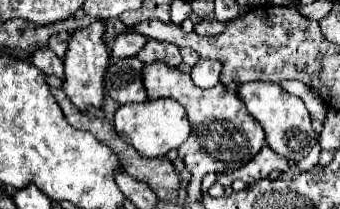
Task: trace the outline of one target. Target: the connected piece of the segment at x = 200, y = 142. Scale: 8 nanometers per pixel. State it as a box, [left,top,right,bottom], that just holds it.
[141,61,265,189]

